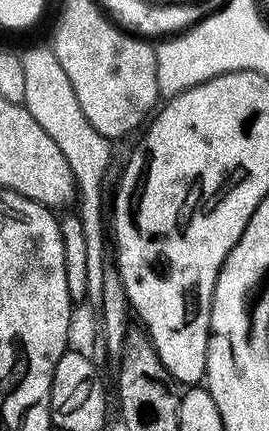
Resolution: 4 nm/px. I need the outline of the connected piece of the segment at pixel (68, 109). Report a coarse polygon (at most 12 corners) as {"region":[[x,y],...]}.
{"region":[[50,47],[21,56],[24,107],[74,174],[87,292],[66,349],[92,358],[107,268],[101,182],[112,146]]}

